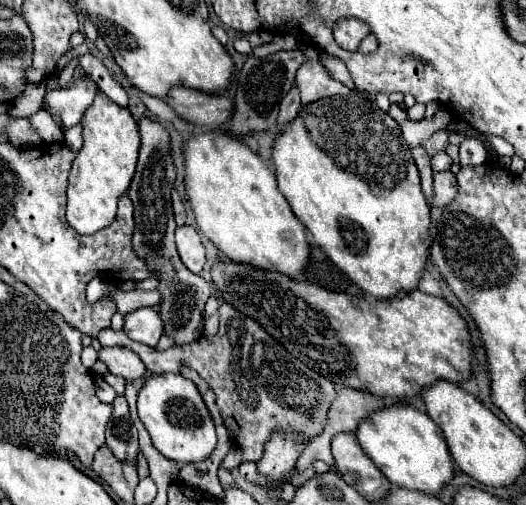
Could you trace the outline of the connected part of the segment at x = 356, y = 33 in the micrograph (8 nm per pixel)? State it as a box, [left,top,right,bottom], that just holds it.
[333,19,369,51]

